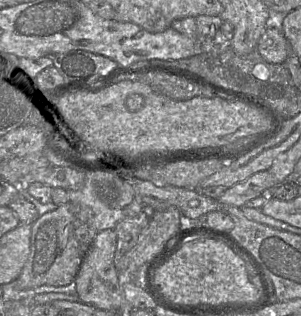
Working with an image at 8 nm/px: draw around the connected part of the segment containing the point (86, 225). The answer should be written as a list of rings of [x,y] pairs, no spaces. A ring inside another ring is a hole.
[[[67,202],[39,216],[31,225],[30,253],[16,279],[16,286],[33,289],[42,285],[59,287],[70,284],[97,232],[90,210],[78,203]]]

